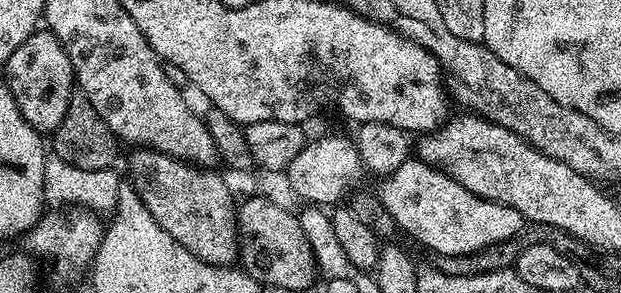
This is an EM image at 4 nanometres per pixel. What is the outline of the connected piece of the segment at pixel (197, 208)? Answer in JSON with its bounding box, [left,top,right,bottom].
[131,152,241,266]

